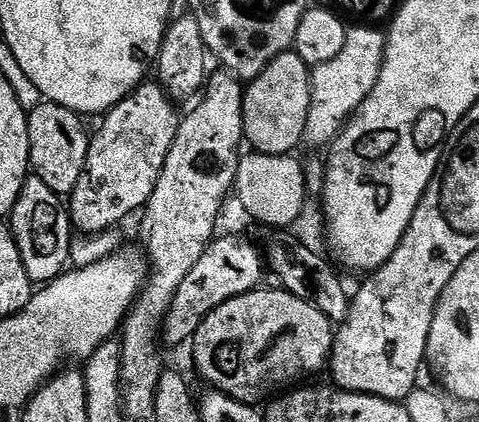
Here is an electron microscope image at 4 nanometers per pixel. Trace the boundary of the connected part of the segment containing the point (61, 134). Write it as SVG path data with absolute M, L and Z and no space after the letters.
M41 103L36 109L29 111L29 156L33 175L44 181L54 194L67 197L75 188L86 166L90 134L87 133L81 120L73 110L63 108L54 103Z

